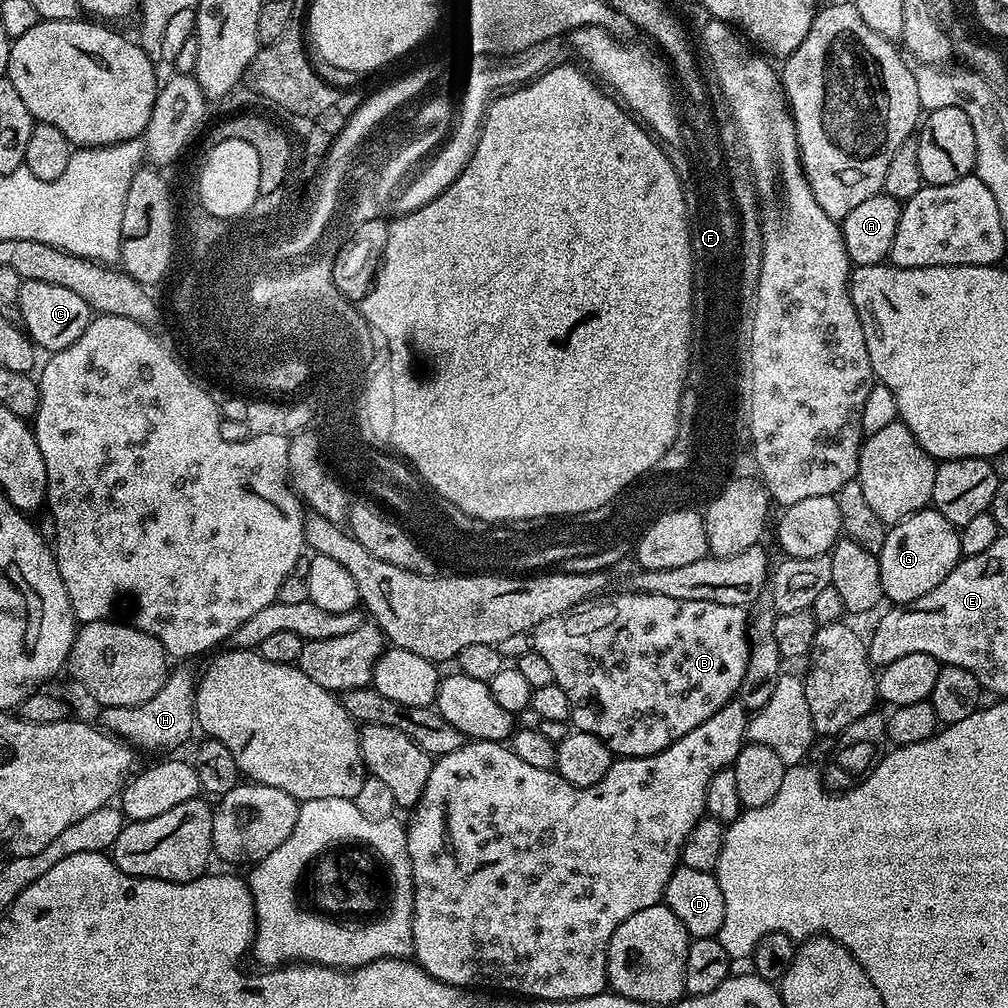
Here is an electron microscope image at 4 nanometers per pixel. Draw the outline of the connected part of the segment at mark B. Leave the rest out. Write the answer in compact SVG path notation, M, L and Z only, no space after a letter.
M619 591L601 594L581 604L576 604L568 612L554 614L538 622L536 628L532 629L530 633L531 647L538 654L542 654L542 658L546 658L550 670L554 670L556 684L562 686L562 690L566 690L572 707L570 724L575 731L594 734L594 738L601 740L613 754L620 758L653 756L662 750L666 750L674 742L678 742L678 738L690 734L690 730L694 730L694 726L702 726L702 722L706 722L706 718L718 714L718 710L722 710L722 706L729 704L739 693L740 683L746 674L746 666L748 665L750 616L744 608L726 606L718 602L698 602L697 600L682 602L678 598L666 598L666 594Z

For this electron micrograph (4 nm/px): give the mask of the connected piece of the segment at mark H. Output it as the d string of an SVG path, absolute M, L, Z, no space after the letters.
M173 667L168 673L168 681L162 686L162 690L158 690L158 694L154 694L154 698L150 698L150 702L142 702L142 706L103 709L99 713L99 723L113 737L123 738L137 749L145 748L148 752L156 752L159 748L176 748L179 744L186 743L192 728L194 732L197 727L197 683L197 677L192 677L190 669Z

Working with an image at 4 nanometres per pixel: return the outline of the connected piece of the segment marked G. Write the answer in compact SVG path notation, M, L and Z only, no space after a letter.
M929 506L910 514L904 520L888 528L888 537L878 554L880 561L880 577L882 578L883 599L896 606L907 606L922 598L922 594L930 594L950 570L959 564L960 534L957 525L952 524Z

